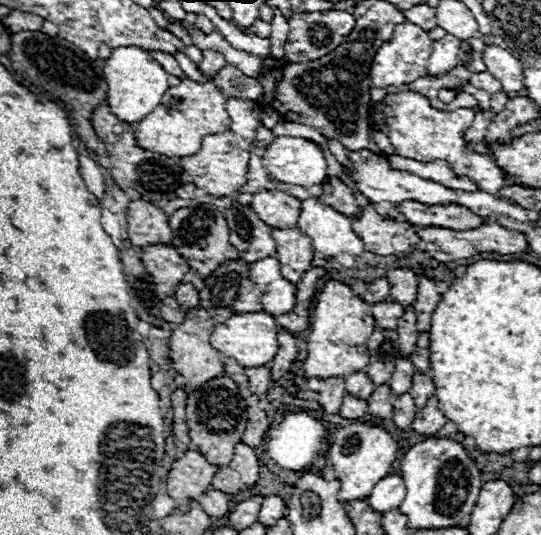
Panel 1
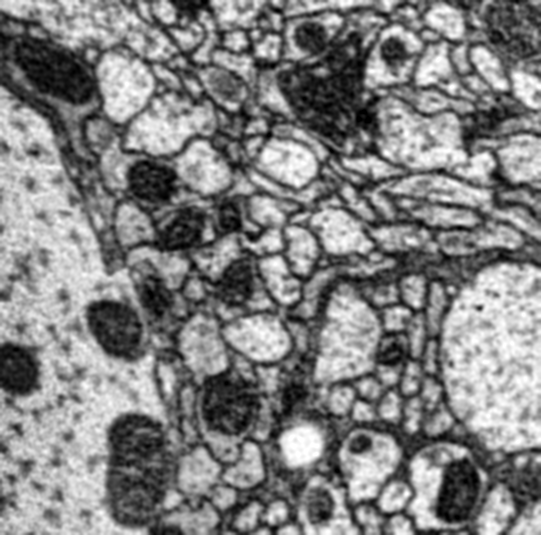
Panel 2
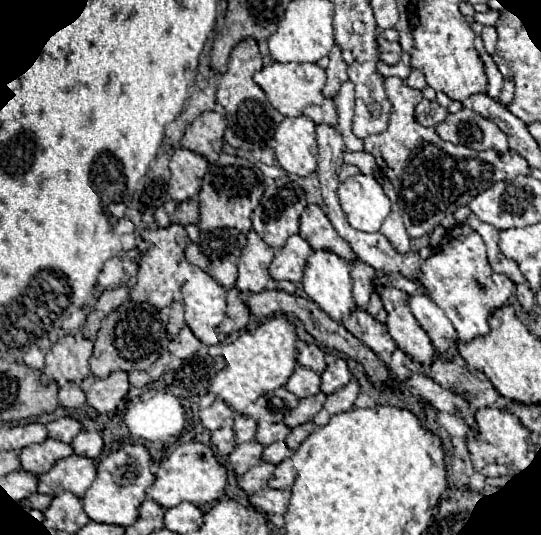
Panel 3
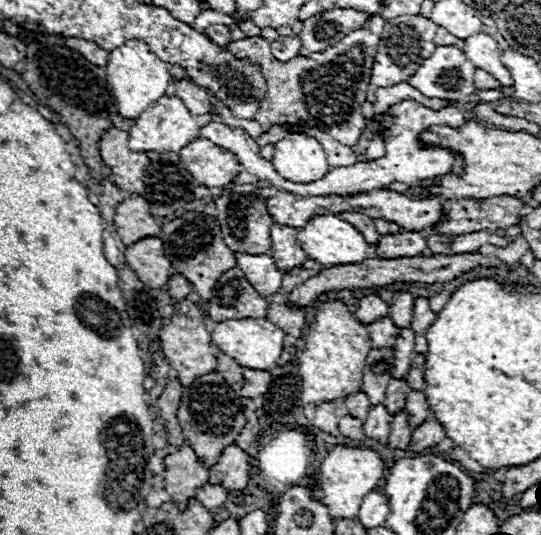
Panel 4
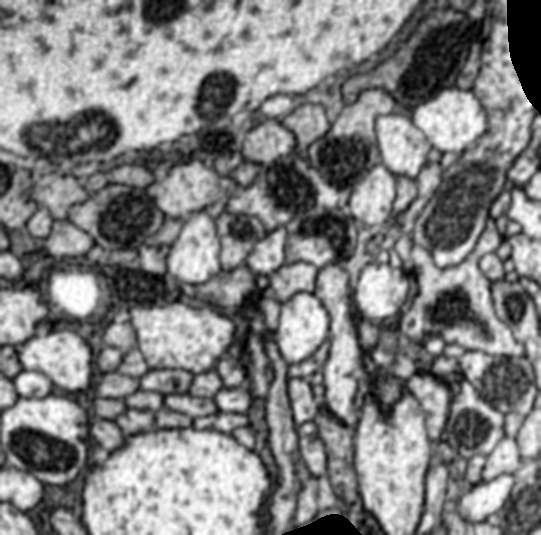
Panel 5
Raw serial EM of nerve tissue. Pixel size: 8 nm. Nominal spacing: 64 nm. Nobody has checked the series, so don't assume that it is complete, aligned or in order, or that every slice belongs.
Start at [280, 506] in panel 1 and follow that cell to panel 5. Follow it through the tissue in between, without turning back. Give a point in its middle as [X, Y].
[6, 267]

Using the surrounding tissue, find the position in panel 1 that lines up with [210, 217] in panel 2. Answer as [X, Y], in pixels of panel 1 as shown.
[221, 214]

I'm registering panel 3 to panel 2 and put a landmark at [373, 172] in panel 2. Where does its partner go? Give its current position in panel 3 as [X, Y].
[415, 272]

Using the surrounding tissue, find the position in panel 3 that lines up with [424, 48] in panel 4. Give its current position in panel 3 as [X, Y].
[529, 215]

